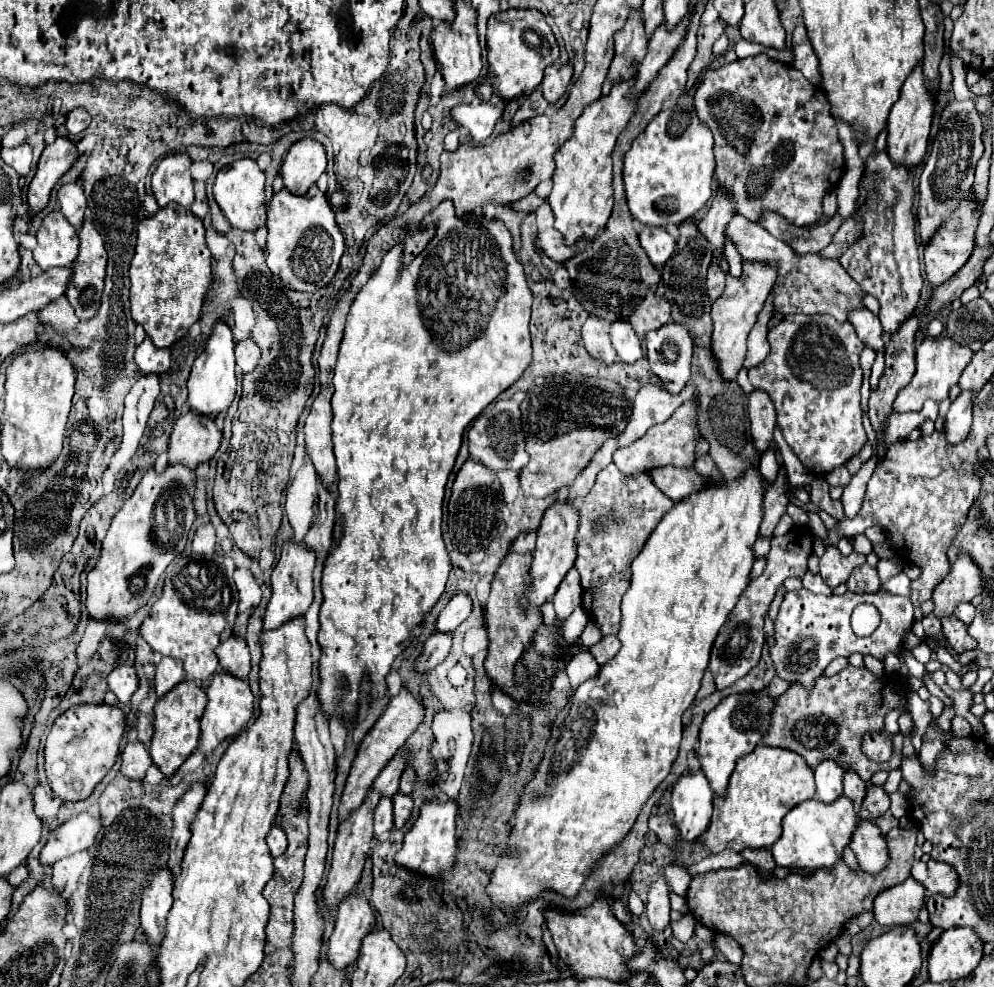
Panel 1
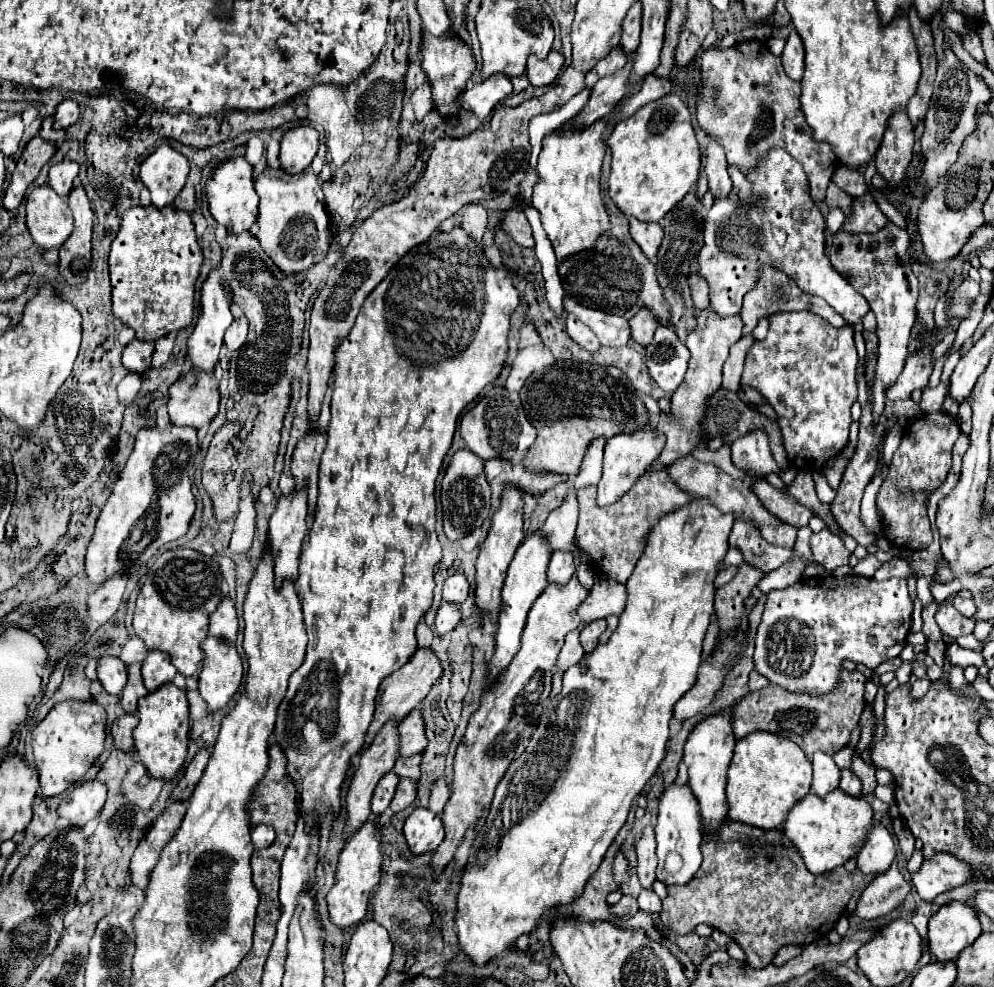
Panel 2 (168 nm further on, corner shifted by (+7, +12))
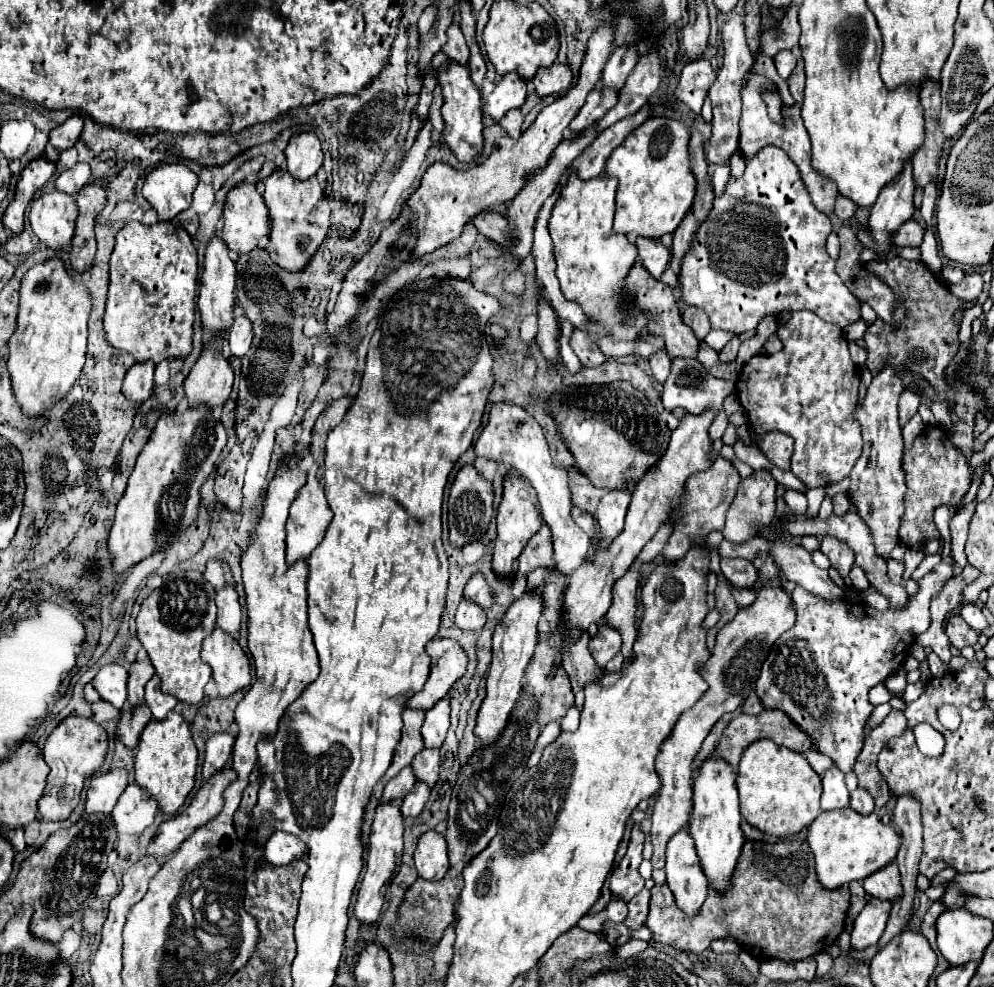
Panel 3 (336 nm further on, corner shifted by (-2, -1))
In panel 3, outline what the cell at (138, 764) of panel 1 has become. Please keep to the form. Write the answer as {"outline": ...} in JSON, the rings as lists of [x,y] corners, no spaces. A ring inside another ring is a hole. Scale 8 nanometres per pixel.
{"outline":[[[146,705],[142,707],[130,707],[128,711],[122,713],[120,723],[118,723],[118,737],[128,749],[136,749],[136,743],[140,739],[142,727],[152,719],[150,711]]]}

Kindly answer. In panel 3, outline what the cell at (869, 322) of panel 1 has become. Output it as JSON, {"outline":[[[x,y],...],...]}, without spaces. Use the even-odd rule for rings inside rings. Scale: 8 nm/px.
{"outline":[[[764,147],[752,159],[746,159],[746,173],[742,179],[730,179],[724,197],[714,199],[714,209],[708,219],[698,229],[698,235],[682,261],[682,271],[678,279],[680,297],[686,305],[696,305],[704,309],[710,317],[712,329],[722,329],[730,333],[744,333],[756,329],[758,321],[766,315],[776,315],[780,311],[808,309],[820,319],[834,323],[838,327],[848,327],[860,319],[860,299],[856,299],[842,279],[834,271],[834,259],[826,251],[826,239],[832,233],[830,219],[812,207],[812,199],[804,181],[800,179],[800,169],[788,159],[778,147]],[[704,229],[770,229],[770,255],[762,251],[760,243],[750,243],[746,237],[750,233],[740,231],[718,231],[704,239]]]}

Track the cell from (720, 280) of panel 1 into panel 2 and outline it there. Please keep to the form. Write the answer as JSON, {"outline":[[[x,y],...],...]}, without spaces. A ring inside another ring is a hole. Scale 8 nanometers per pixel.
{"outline":[[[691,274],[691,278],[687,282],[689,282],[689,288],[691,288],[691,298],[693,298],[693,304],[695,304],[695,312],[699,314],[701,310],[705,310],[709,306],[707,284],[697,274]]]}

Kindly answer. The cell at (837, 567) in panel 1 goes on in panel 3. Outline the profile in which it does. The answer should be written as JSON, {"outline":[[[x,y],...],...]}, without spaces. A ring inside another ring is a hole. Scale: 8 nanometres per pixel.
{"outline":[[[830,535],[822,537],[820,551],[830,559],[832,567],[834,567],[842,577],[846,577],[846,575],[850,573],[850,569],[852,569],[852,565],[854,565],[854,551],[852,551],[848,545],[844,545],[840,539],[830,537]]]}

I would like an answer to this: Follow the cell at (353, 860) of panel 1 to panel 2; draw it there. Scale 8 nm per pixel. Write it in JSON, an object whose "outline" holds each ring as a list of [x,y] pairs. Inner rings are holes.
{"outline":[[[389,720],[379,732],[377,736],[373,738],[371,746],[367,750],[363,750],[361,754],[361,762],[359,762],[359,768],[355,770],[355,776],[353,776],[353,782],[349,786],[349,794],[347,794],[347,836],[351,836],[355,830],[359,830],[359,826],[369,818],[371,814],[371,796],[373,796],[373,790],[377,786],[377,782],[381,780],[381,776],[385,776],[387,772],[393,770],[393,764],[399,756],[399,732],[397,732],[397,722],[395,720]]]}

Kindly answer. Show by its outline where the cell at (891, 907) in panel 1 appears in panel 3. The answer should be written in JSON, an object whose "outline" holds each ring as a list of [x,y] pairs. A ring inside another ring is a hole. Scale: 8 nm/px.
{"outline":[[[870,899],[862,913],[856,917],[852,927],[852,947],[854,949],[866,949],[870,945],[876,945],[884,933],[888,915],[890,915],[892,903],[882,899]]]}

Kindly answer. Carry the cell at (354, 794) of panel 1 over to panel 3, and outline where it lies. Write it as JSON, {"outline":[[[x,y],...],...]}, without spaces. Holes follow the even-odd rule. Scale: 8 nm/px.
{"outline":[[[434,637],[426,645],[426,653],[432,659],[430,677],[428,677],[424,689],[408,699],[406,709],[418,709],[418,711],[432,709],[442,697],[448,695],[452,685],[466,671],[468,657],[454,639],[438,639],[438,637]]]}

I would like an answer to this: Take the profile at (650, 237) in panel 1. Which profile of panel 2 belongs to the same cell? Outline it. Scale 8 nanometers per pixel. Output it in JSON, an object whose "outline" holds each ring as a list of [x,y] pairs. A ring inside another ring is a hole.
{"outline":[[[667,94],[619,122],[607,138],[607,146],[611,148],[613,158],[609,196],[625,216],[645,220],[629,220],[629,234],[641,246],[643,254],[653,260],[663,240],[663,228],[649,222],[661,220],[679,200],[683,200],[699,176],[701,152],[691,126],[691,112],[679,96]]]}

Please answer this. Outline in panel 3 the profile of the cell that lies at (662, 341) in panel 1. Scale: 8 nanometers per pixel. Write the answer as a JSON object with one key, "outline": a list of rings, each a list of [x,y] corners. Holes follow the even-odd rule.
{"outline":[[[672,359],[670,375],[668,375],[668,379],[664,383],[664,391],[662,391],[662,403],[668,411],[672,411],[674,407],[682,407],[688,413],[700,413],[700,411],[706,411],[708,407],[720,411],[722,401],[732,391],[734,391],[732,381],[712,377],[698,359]]]}

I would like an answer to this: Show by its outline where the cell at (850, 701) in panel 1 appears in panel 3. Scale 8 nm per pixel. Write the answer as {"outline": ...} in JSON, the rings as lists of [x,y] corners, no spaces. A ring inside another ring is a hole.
{"outline":[[[768,709],[768,711],[762,711],[758,715],[738,715],[734,717],[728,727],[724,729],[724,735],[720,737],[718,745],[716,745],[716,755],[726,759],[734,769],[738,767],[738,761],[744,753],[744,749],[748,745],[752,745],[754,741],[758,739],[772,739],[776,741],[778,745],[784,745],[784,747],[790,747],[792,751],[798,751],[798,753],[806,753],[806,751],[816,751],[816,747],[812,747],[812,739],[808,739],[808,735],[804,735],[804,731],[800,731],[800,727],[794,727],[792,719],[788,719],[788,715],[784,715],[784,711],[780,709]]]}

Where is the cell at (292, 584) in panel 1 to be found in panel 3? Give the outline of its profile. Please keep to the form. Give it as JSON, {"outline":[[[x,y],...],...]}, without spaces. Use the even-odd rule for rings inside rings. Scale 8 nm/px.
{"outline":[[[310,473],[306,485],[298,491],[298,495],[290,507],[290,517],[286,523],[286,563],[288,565],[308,559],[308,555],[314,551],[314,547],[324,539],[330,519],[332,519],[332,511],[328,507],[326,495],[324,495],[322,479],[314,473]]]}

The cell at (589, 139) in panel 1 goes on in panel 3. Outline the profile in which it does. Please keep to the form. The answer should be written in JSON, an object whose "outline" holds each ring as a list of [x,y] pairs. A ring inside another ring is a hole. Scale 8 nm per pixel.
{"outline":[[[572,171],[566,185],[560,189],[560,199],[554,203],[548,221],[548,231],[554,241],[554,257],[558,265],[556,277],[560,279],[560,289],[566,299],[576,301],[586,315],[598,321],[598,325],[588,329],[588,333],[598,339],[604,331],[610,331],[616,339],[634,339],[646,329],[644,315],[624,315],[618,307],[624,291],[622,279],[636,261],[636,245],[632,245],[626,235],[612,231],[616,187],[618,183],[606,175],[582,181],[576,171]]]}

